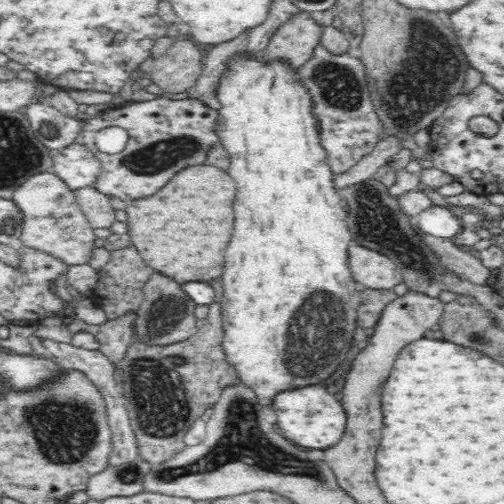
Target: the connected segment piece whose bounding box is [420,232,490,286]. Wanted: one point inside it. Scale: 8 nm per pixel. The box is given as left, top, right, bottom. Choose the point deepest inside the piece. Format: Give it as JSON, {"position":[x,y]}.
{"position":[466,266]}

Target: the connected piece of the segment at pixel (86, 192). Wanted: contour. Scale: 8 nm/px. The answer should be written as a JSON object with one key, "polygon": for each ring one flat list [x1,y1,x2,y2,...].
{"polygon":[[95,186,78,188,73,193,86,221,93,229,109,228,114,222,115,209,108,196,100,192]]}

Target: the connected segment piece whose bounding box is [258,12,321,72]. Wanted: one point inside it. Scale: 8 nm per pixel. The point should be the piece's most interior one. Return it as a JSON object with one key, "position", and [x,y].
{"position":[291,44]}

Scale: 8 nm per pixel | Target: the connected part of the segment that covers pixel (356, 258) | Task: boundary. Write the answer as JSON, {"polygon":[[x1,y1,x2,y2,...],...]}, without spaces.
{"polygon":[[352,246,348,252,350,272,360,289,388,291,403,282,401,269,386,256]]}

